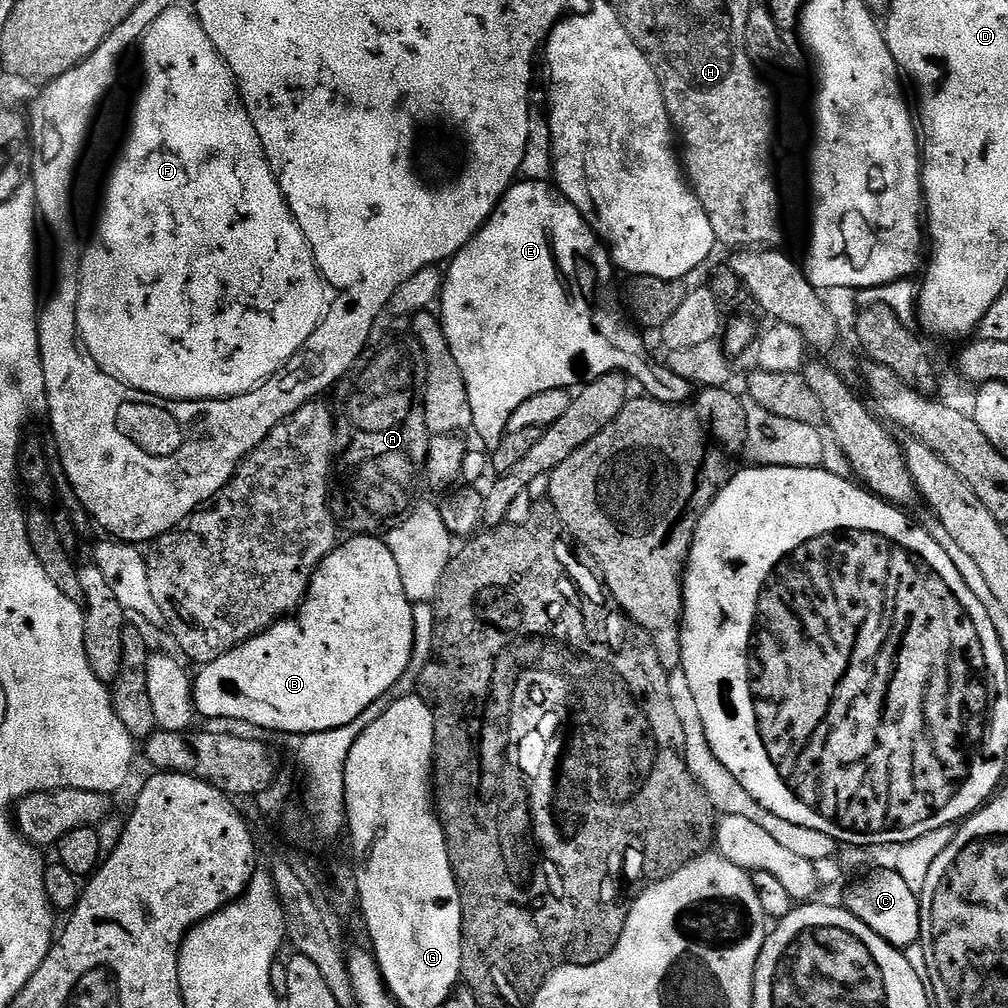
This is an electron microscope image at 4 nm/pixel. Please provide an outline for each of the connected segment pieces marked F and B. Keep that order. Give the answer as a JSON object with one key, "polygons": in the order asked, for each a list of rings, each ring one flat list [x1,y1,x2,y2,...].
{"polygons":[[[183,6,167,8,146,30,144,39,138,45,139,52,144,77,140,80,140,93,132,108,132,125,128,128,124,149,108,176,104,209,100,212,100,229,96,232,100,245,89,260,87,257,83,261,78,308,72,308,72,316,76,316,76,344,80,344,80,352,84,352,84,356,93,360,103,372,139,392,166,400,226,400,230,396,250,392,283,372,290,358,297,356,309,336,327,318,337,300,337,292,316,265,310,242,306,242,306,234,302,234,270,170,256,131,244,113,232,72,214,50,208,31,195,11]],[[353,535,350,540,337,543,336,549,320,563,312,576,312,585,308,588,303,604,300,605,294,618,277,620,265,632,245,640,238,648,230,649,222,658,203,665,194,676,194,691,197,713,208,720,241,720,244,724,253,724,256,728,265,728,268,732,321,732,346,726,366,711,378,698,385,696,392,687,402,679,412,661,412,651,416,642,416,623,412,613,414,604,404,593,402,574,398,574,398,562,390,554,387,543,380,536]]]}

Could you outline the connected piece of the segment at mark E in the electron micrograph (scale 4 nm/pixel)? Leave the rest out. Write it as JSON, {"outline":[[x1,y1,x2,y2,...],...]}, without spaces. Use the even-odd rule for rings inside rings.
{"outline":[[521,179,519,182,513,183,508,193,503,196,496,209,490,214,488,221,478,230,475,238,460,253,452,257,444,272,444,288,440,291,438,315,444,326,450,350,454,354,454,362,458,362,458,370,462,370,462,378,466,382,466,390,470,394,472,428,480,435,482,442,480,444,485,449,491,450,500,445,501,435,508,431,510,414,514,414,514,410,518,410,518,406,522,406,522,402,526,402,526,398,534,398,534,394,542,394,542,390,558,390,559,388,572,390,587,381,597,380,600,376,611,372,623,372,635,383,637,380,644,387,641,389,658,402,686,404,693,399,694,385,686,382,686,378,682,378,680,373,671,372,667,363,655,364,648,357,648,348,644,345,643,338,639,336,641,333,630,323,625,309,616,308,622,304,622,296,621,293,620,296,616,293,616,280,612,277,612,272,614,273,612,257,595,230,588,225,583,214,565,198,559,187,543,180]]}

